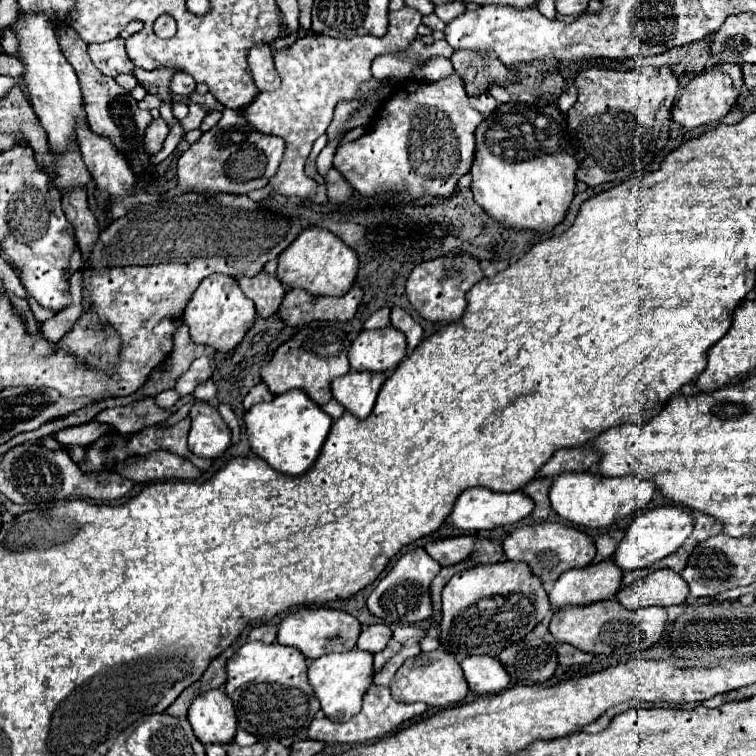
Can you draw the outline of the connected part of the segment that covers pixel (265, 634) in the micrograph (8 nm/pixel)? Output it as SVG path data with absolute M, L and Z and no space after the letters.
M263 623L249 633L249 639L261 639L263 643L271 643L275 641L275 637L277 637L277 625L269 625L269 623Z

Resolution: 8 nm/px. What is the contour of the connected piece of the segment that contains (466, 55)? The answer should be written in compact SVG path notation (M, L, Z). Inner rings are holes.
M455 51L451 55L455 71L461 75L467 95L479 95L489 89L491 83L511 83L511 71L499 63L495 53L479 55L475 51Z

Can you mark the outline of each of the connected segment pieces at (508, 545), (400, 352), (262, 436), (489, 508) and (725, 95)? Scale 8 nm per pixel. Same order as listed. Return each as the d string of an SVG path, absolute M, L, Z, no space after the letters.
M543 521L543 523L533 523L533 525L521 525L515 531L511 531L503 541L503 551L505 551L505 559L525 561L529 563L531 571L543 579L543 583L553 583L567 569L589 565L595 557L595 543L581 529L575 529L563 523Z
M395 327L361 331L349 347L349 363L357 371L389 373L405 357L405 335Z
M291 389L277 395L273 401L253 405L245 413L243 423L249 445L261 459L265 459L279 473L301 475L317 459L333 419L313 399L309 399L305 391Z
M471 487L471 489L465 489L457 497L451 519L453 519L455 527L459 527L467 533L473 533L473 531L481 531L481 529L495 529L495 527L503 527L503 525L513 525L513 523L521 521L523 517L531 515L531 511L533 511L533 499L529 495L525 495L523 491L499 493L499 491L491 491L487 487Z
M737 63L713 65L709 71L699 73L689 81L689 85L683 89L683 93L673 103L671 117L683 129L695 129L695 127L705 125L709 121L719 121L735 105L735 101L737 101L737 97L741 93L741 87L743 87L743 75L741 75L741 67Z

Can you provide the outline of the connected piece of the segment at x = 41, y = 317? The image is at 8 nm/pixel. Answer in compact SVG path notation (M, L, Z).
M29 297L27 301L29 301L29 305L31 305L31 311L33 311L33 315L35 315L35 321L39 321L39 323L43 323L43 321L47 321L47 319L51 319L51 317L57 315L55 311L43 309L43 307L33 299L33 297Z

